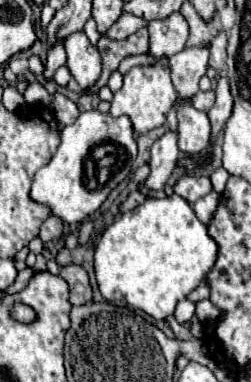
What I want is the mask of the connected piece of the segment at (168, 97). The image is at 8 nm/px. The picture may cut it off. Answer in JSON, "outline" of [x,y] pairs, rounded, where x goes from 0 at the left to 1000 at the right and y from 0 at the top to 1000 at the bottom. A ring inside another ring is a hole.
{"outline":[[[645,147],[645,152],[622,152],[622,162],[606,173],[534,173],[494,199],[494,225],[470,241],[454,241],[438,298],[446,304],[478,304],[478,298],[518,304],[534,340],[550,351],[574,351],[574,346],[598,346],[606,335],[645,330],[693,272],[701,272],[701,236],[677,209],[669,152]]]}

